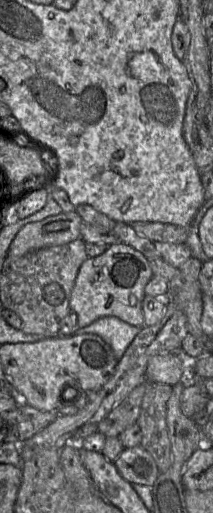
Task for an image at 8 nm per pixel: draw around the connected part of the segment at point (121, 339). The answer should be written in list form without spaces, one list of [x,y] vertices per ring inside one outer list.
[[[102,317],[88,326],[78,328],[73,335],[92,333],[110,345],[117,361],[139,333],[141,327],[132,326],[116,317]]]

